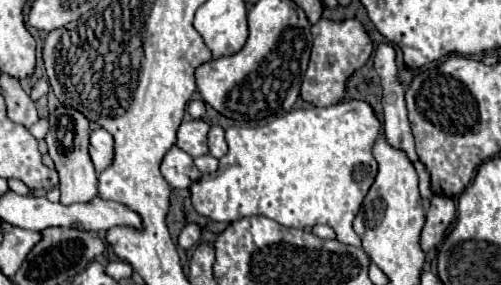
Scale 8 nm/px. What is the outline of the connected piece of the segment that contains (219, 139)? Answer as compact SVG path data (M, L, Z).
M213 125L209 131L209 153L217 159L221 159L227 153L227 141L225 131L219 125Z

